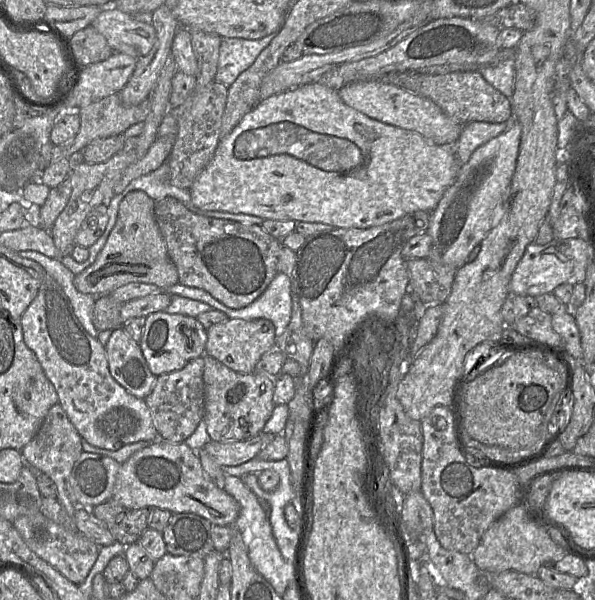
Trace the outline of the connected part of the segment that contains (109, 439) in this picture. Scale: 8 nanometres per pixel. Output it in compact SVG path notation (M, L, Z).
M46 275L43 279L37 296L24 312L20 324L24 342L41 364L46 377L57 392L58 404L64 409L83 440L93 446L115 451L128 444L154 441L160 437L145 400L130 394L111 376L105 347L86 331L76 317L62 287L51 276Z

